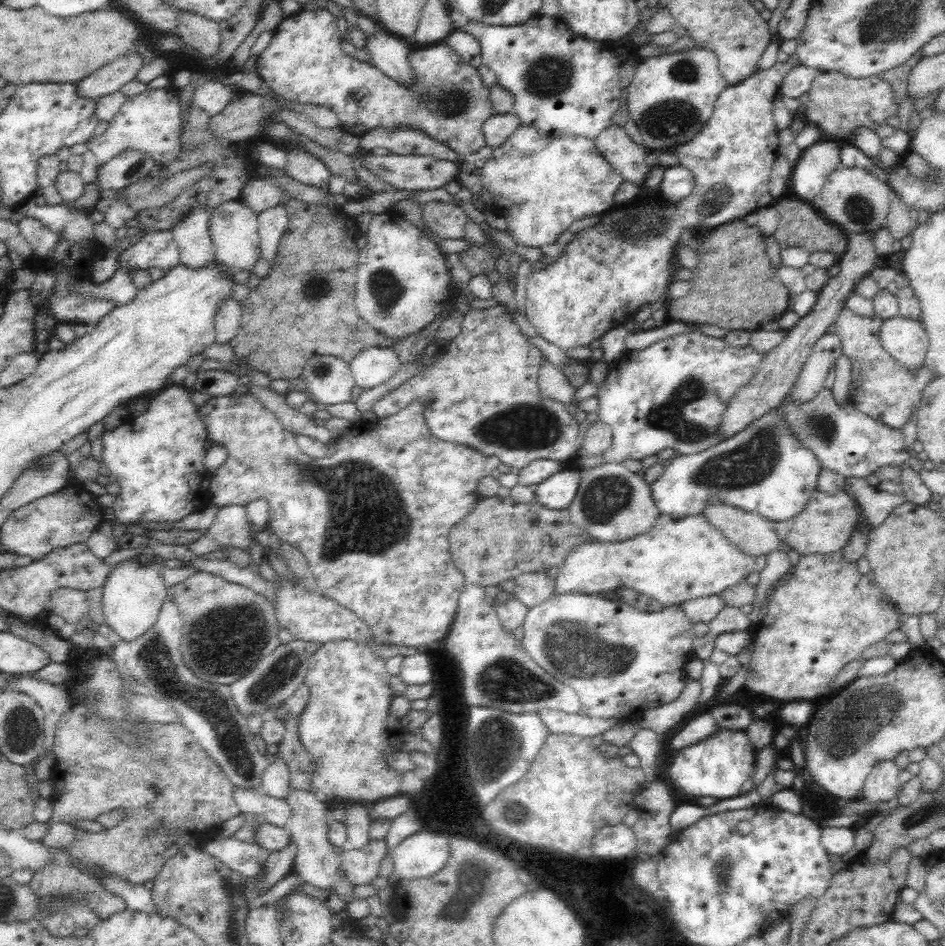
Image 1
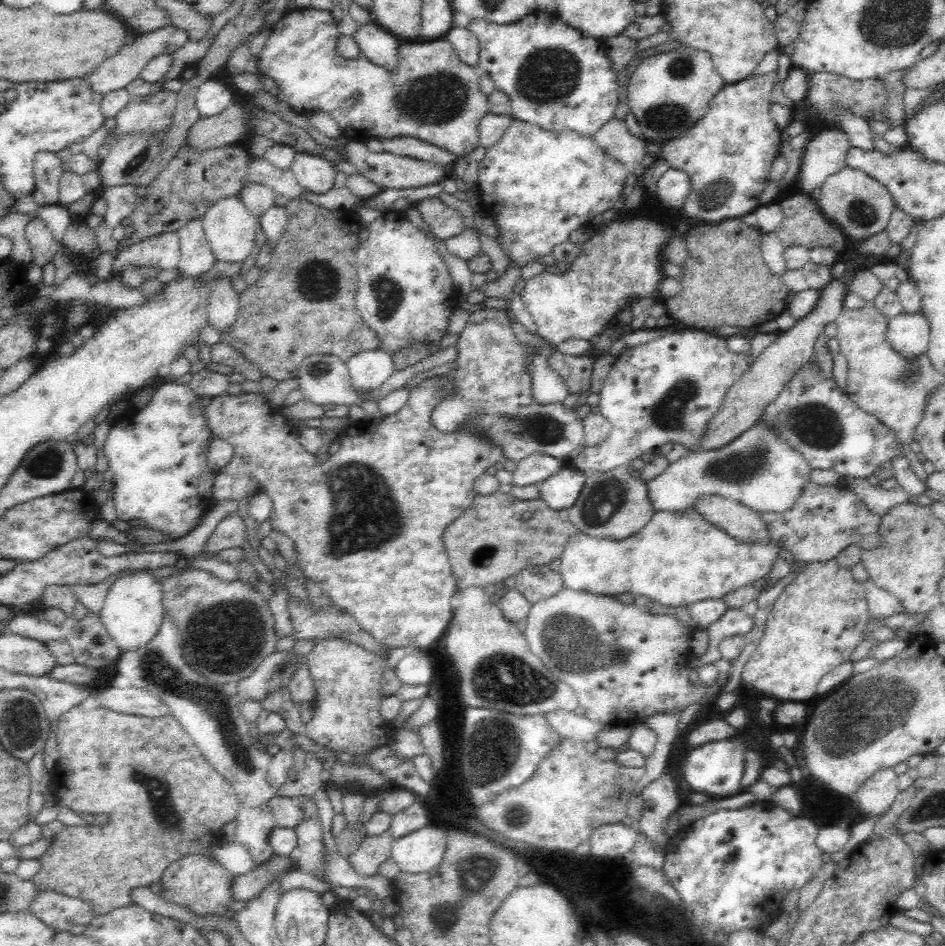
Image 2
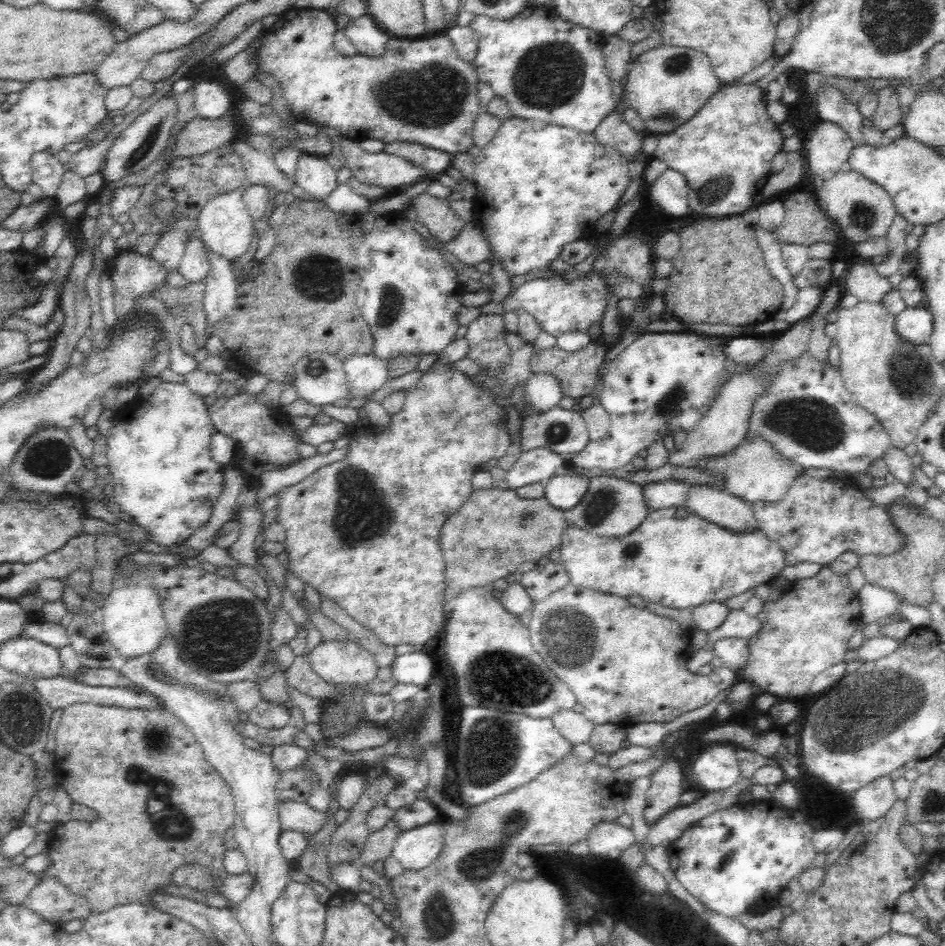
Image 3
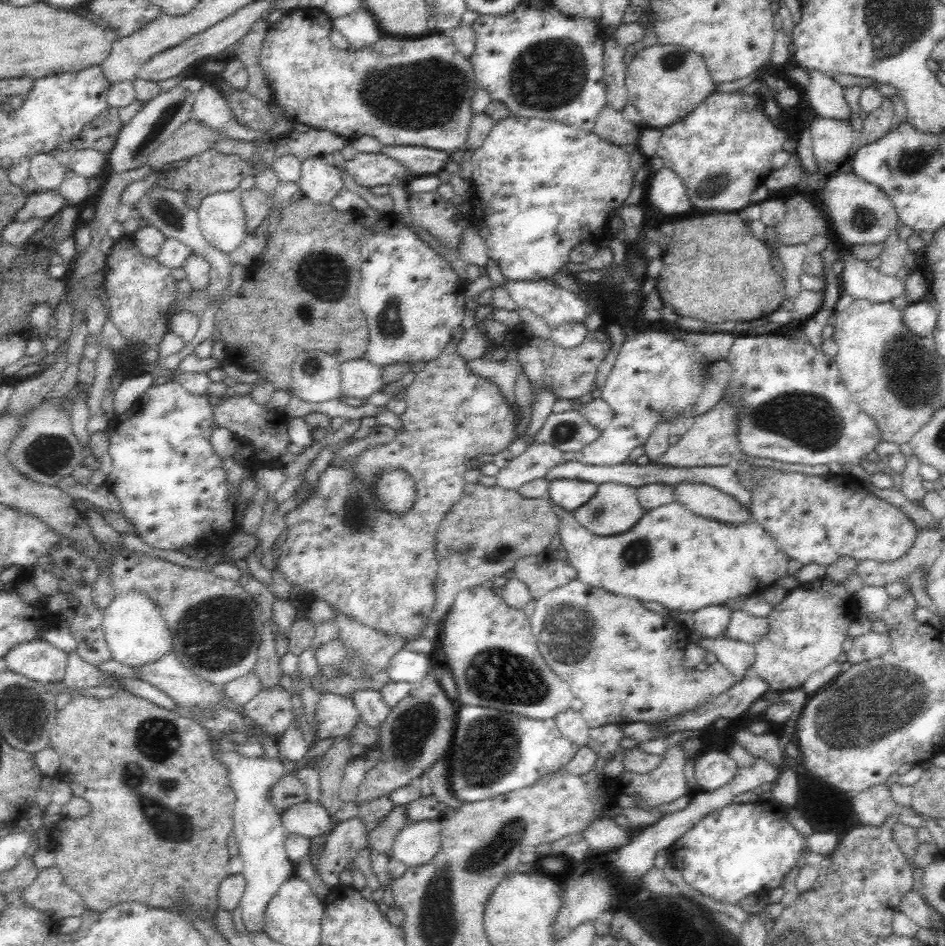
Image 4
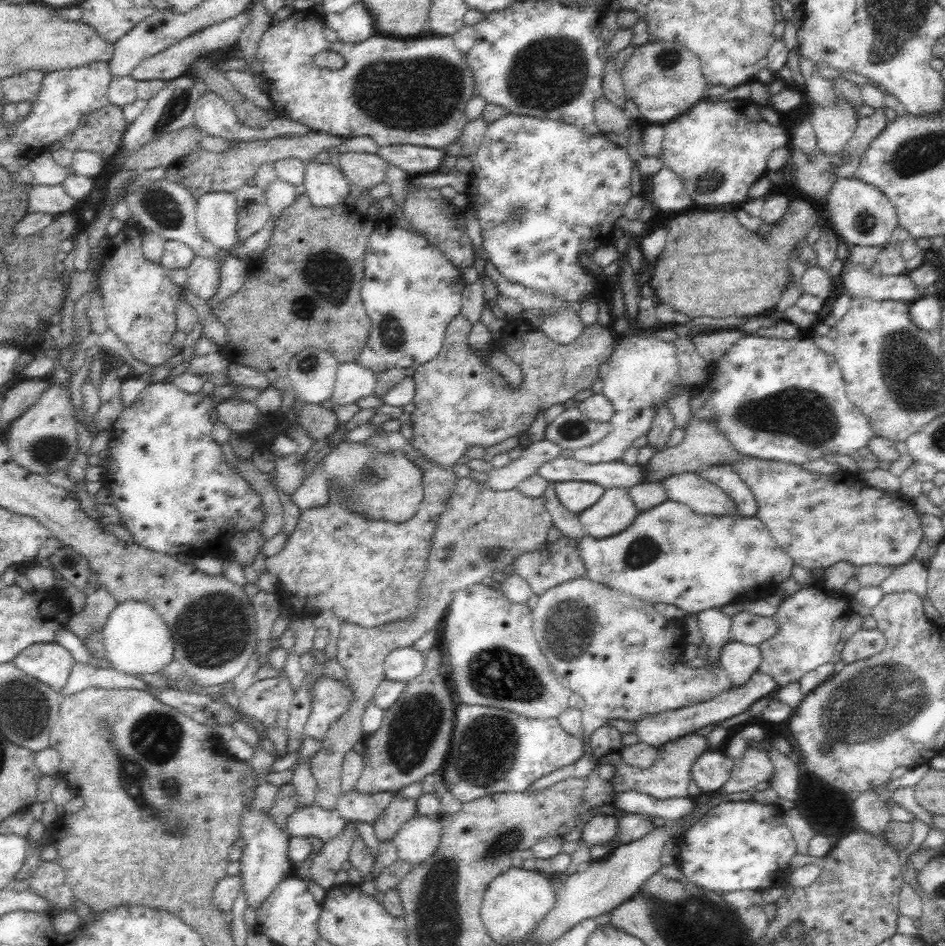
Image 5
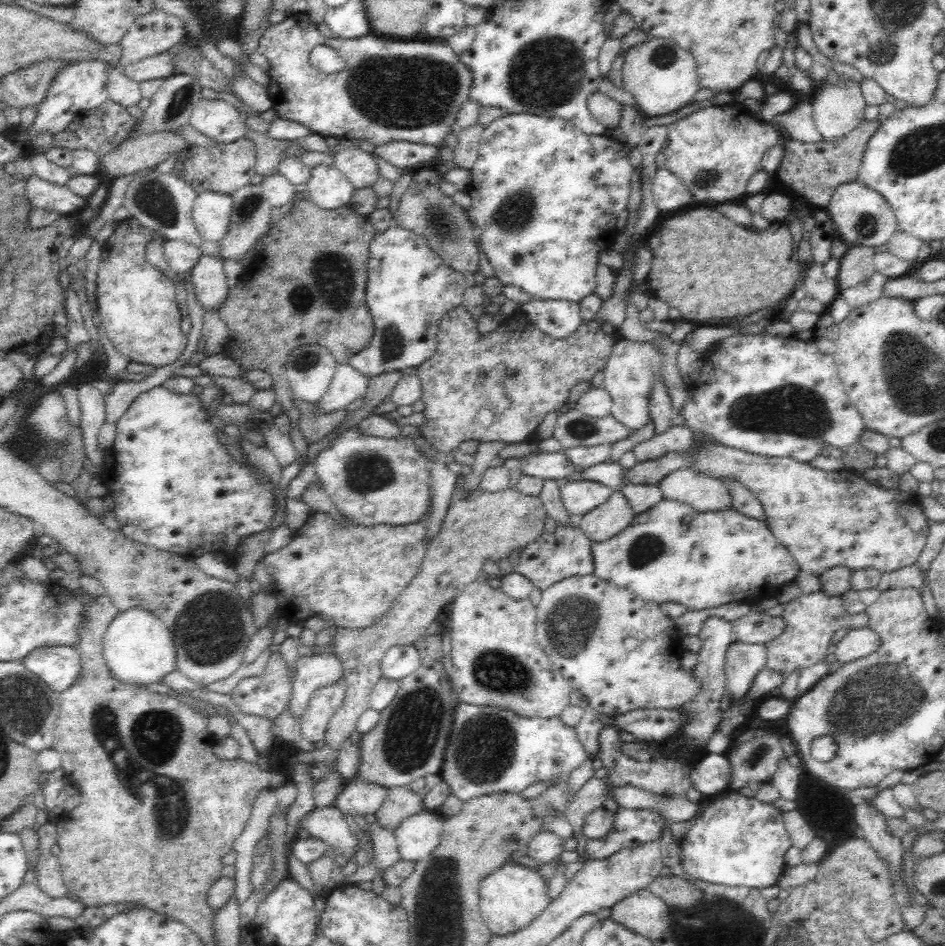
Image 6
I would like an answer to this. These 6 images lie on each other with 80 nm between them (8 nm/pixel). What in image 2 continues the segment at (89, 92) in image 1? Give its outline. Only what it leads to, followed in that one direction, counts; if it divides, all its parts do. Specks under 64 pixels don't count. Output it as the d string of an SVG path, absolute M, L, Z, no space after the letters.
M174 26L160 28L148 33L136 35L134 44L126 44L118 54L108 58L104 64L100 64L92 74L86 77L92 91L105 95L114 92L114 90L124 89L130 82L139 78L140 72L149 64L151 59L161 54L171 54L182 48L186 42L189 42L188 34L184 30L177 30Z

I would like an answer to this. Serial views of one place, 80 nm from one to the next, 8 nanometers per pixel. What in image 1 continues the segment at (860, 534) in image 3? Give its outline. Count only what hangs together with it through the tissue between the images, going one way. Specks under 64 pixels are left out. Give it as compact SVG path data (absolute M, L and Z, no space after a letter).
M818 491L814 498L810 499L806 510L800 512L800 516L786 522L775 522L774 529L778 539L800 555L830 555L832 552L840 551L847 544L850 534L861 523L867 526L866 531L870 530L861 508L855 505L855 500L851 496L842 491L834 496Z

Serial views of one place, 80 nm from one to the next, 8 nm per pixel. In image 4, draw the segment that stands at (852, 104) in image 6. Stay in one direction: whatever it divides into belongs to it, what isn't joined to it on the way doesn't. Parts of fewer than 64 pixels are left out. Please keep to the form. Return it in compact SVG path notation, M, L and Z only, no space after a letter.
M817 115L809 124L812 136L812 155L818 168L842 164L856 141L857 133L850 123Z

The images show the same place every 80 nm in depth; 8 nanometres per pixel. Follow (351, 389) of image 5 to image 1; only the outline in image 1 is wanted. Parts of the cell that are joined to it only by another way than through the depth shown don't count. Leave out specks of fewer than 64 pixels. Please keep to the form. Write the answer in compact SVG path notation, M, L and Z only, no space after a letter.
M370 347L359 352L350 362L355 384L364 389L385 383L403 365L392 347Z

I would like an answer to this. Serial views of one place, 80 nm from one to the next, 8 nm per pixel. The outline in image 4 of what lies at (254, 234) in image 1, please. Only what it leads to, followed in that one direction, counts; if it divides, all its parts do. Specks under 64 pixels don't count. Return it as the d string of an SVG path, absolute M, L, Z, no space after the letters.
M246 176L234 190L209 194L198 205L199 227L210 246L229 254L236 250L250 234L246 230L246 215L242 208L241 194L254 185L254 176Z

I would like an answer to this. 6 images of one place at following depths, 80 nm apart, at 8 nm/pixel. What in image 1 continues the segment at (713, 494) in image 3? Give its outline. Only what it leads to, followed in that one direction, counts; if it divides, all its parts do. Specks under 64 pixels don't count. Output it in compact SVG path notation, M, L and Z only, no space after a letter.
M715 504L706 508L703 516L711 526L722 532L738 551L751 558L780 551L782 541L778 539L774 523L765 517L726 504Z

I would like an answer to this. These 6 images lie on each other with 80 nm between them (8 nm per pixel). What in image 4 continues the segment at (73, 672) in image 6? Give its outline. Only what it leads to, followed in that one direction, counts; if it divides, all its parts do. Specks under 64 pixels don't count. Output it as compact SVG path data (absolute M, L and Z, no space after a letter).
M40 638L12 646L2 658L1 668L26 675L39 683L63 680L66 651Z

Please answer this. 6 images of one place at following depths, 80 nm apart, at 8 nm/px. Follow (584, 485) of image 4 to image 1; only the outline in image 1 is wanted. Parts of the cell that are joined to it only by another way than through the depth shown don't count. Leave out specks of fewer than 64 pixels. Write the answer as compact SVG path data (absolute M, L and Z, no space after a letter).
M570 469L555 472L546 480L535 486L535 501L551 510L561 510L570 505L571 500L576 497L579 481L581 480L581 469Z

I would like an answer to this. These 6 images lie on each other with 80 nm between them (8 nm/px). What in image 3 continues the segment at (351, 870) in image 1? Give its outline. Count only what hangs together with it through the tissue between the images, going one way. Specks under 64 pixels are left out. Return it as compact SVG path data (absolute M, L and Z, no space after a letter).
M394 818L382 830L369 833L366 844L360 850L355 864L373 868L378 861L384 861L385 858L392 855L394 840L400 833Z

